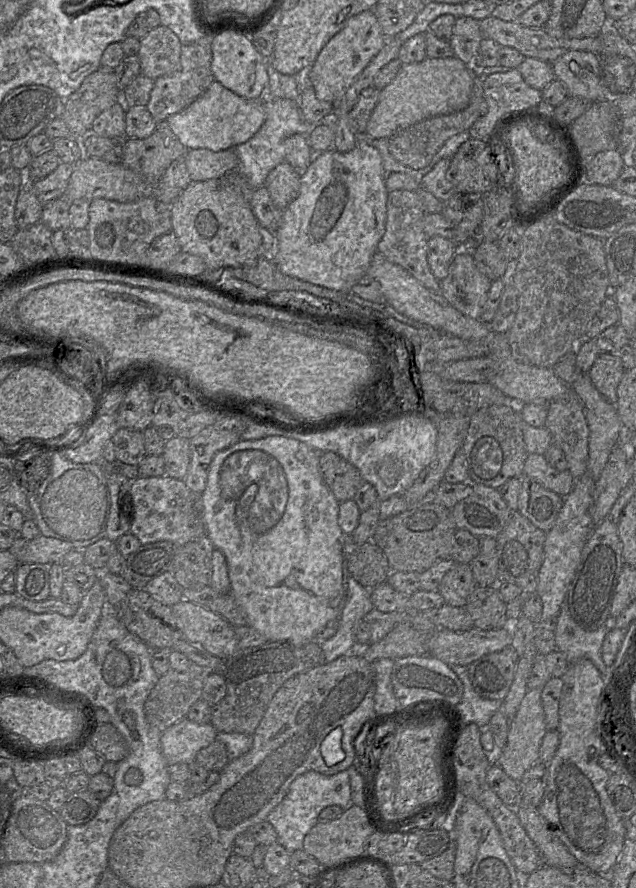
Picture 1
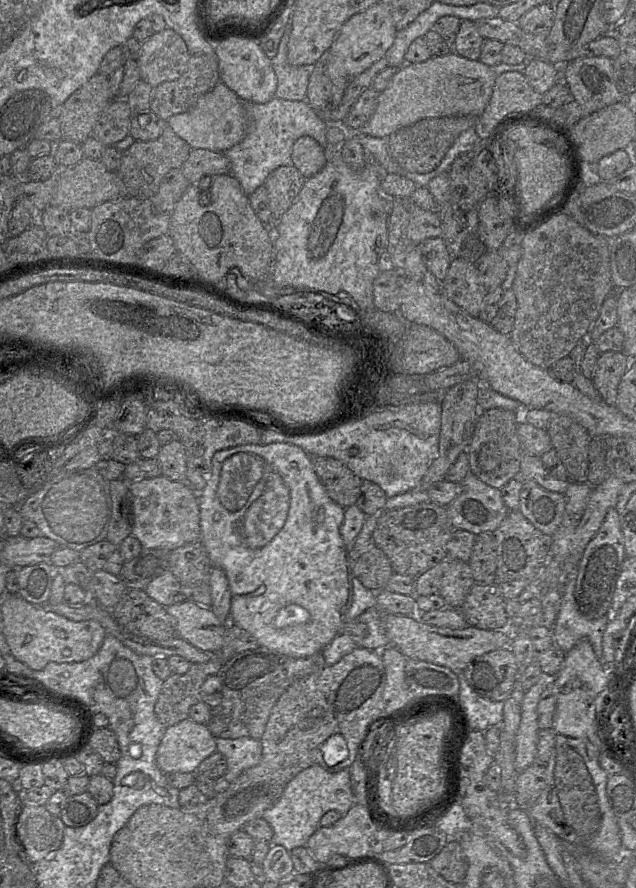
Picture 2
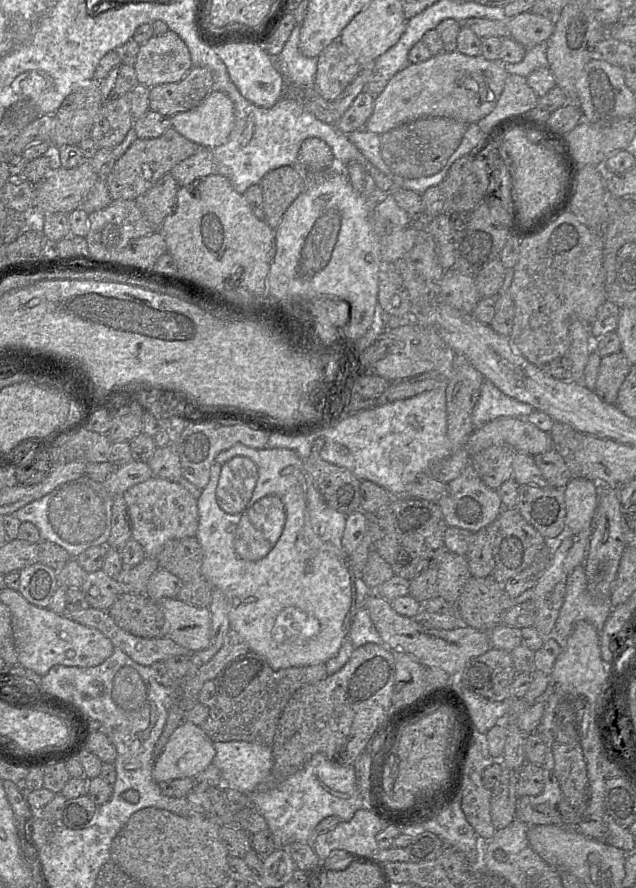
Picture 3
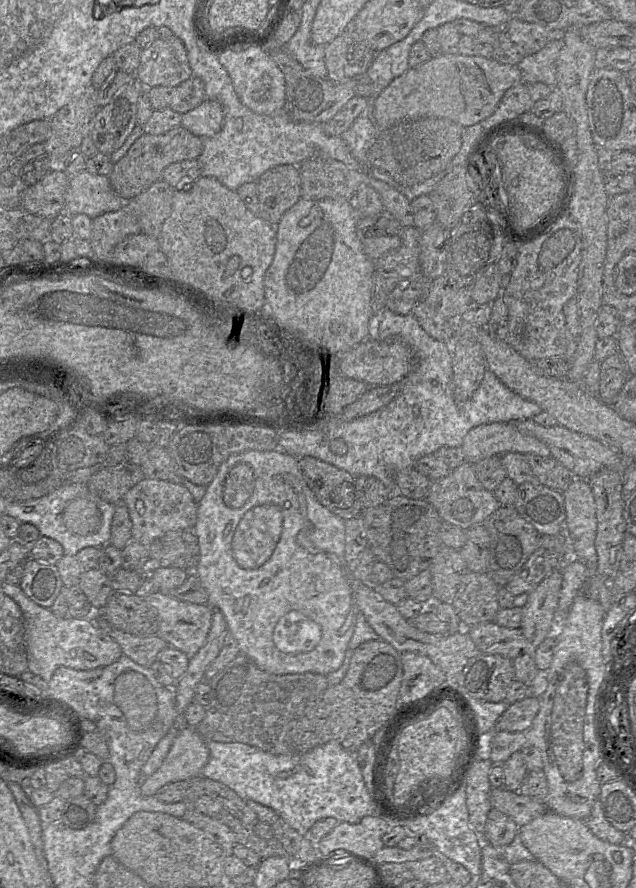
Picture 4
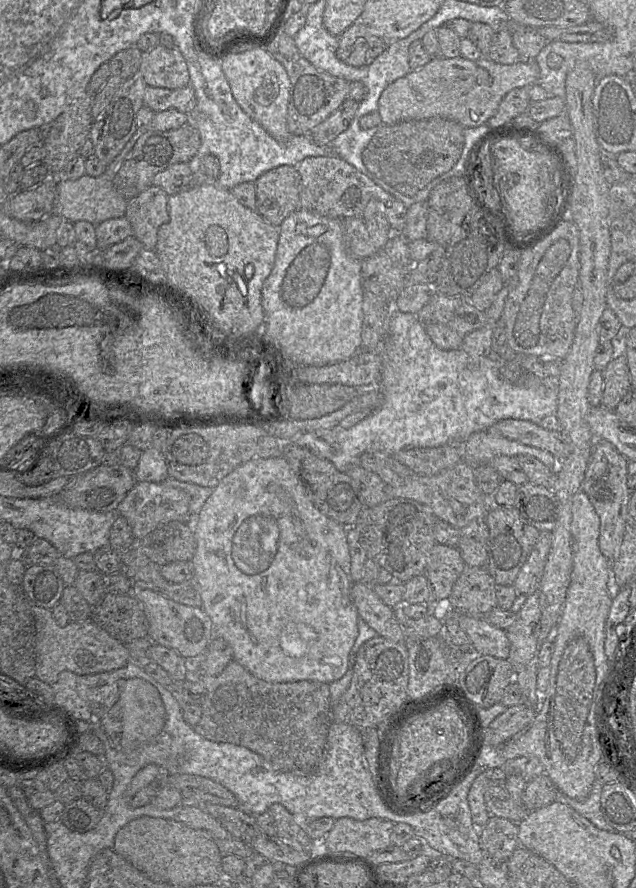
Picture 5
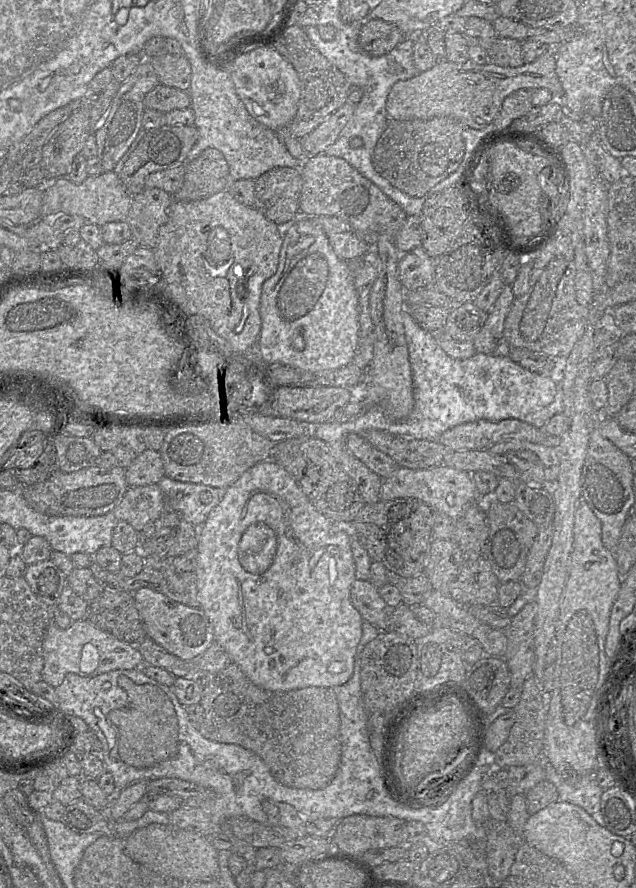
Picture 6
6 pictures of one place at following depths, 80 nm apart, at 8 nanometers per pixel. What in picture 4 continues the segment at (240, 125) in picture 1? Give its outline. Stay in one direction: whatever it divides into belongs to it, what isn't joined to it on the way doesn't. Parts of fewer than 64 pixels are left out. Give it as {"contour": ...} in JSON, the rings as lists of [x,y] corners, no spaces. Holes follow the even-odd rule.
{"contour":[[[205,100],[199,106],[182,115],[181,126],[202,139],[217,134],[224,121],[221,104],[214,100]]]}

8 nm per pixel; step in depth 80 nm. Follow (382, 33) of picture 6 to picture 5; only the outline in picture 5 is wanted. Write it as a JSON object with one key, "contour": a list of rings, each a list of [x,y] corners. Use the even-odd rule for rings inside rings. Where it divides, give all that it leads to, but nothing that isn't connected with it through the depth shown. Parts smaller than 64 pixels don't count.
{"contour":[[[356,22],[338,37],[336,56],[348,65],[366,66],[387,48],[389,42],[373,28]]]}

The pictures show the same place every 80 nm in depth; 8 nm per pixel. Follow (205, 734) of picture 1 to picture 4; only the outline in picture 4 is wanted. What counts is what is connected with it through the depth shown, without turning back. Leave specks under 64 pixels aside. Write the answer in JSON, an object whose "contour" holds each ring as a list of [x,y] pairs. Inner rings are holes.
{"contour":[[[183,725],[162,765],[152,775],[143,779],[141,794],[154,796],[166,784],[189,781],[200,776],[209,756],[209,749],[200,733],[195,728]]]}

